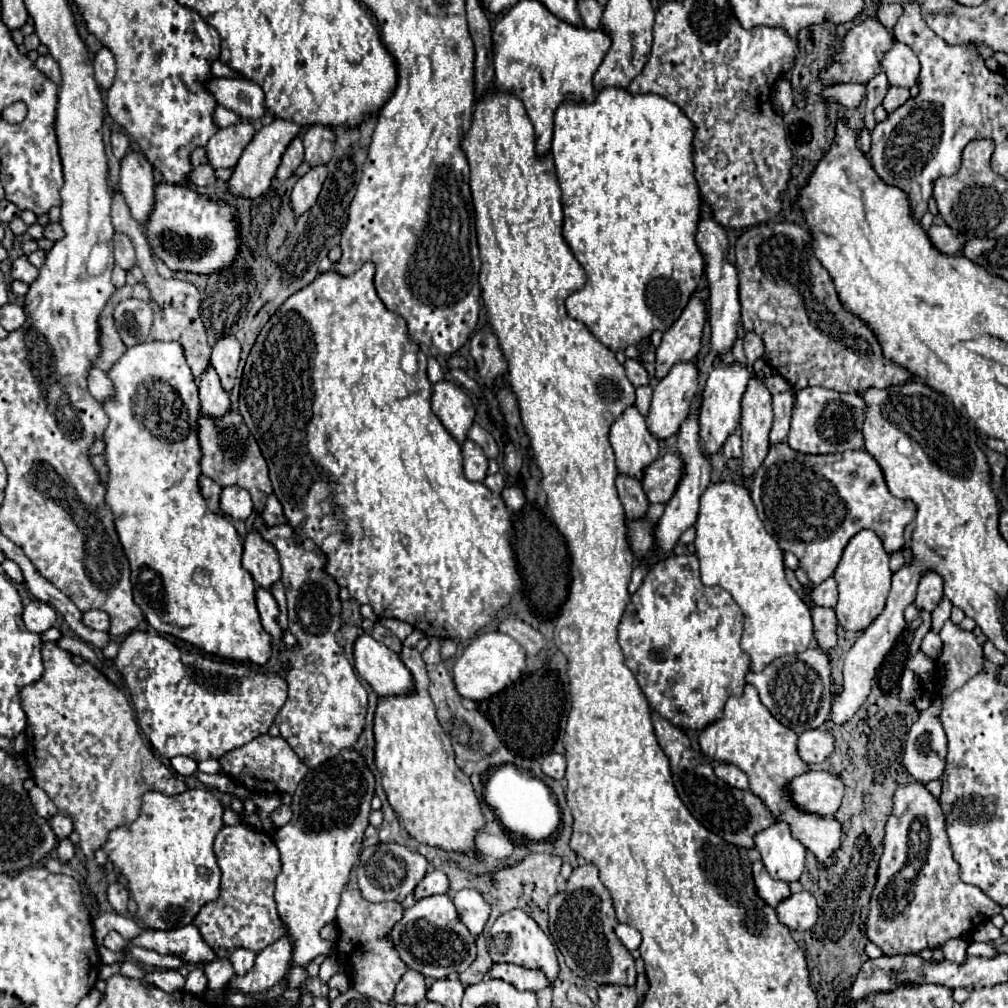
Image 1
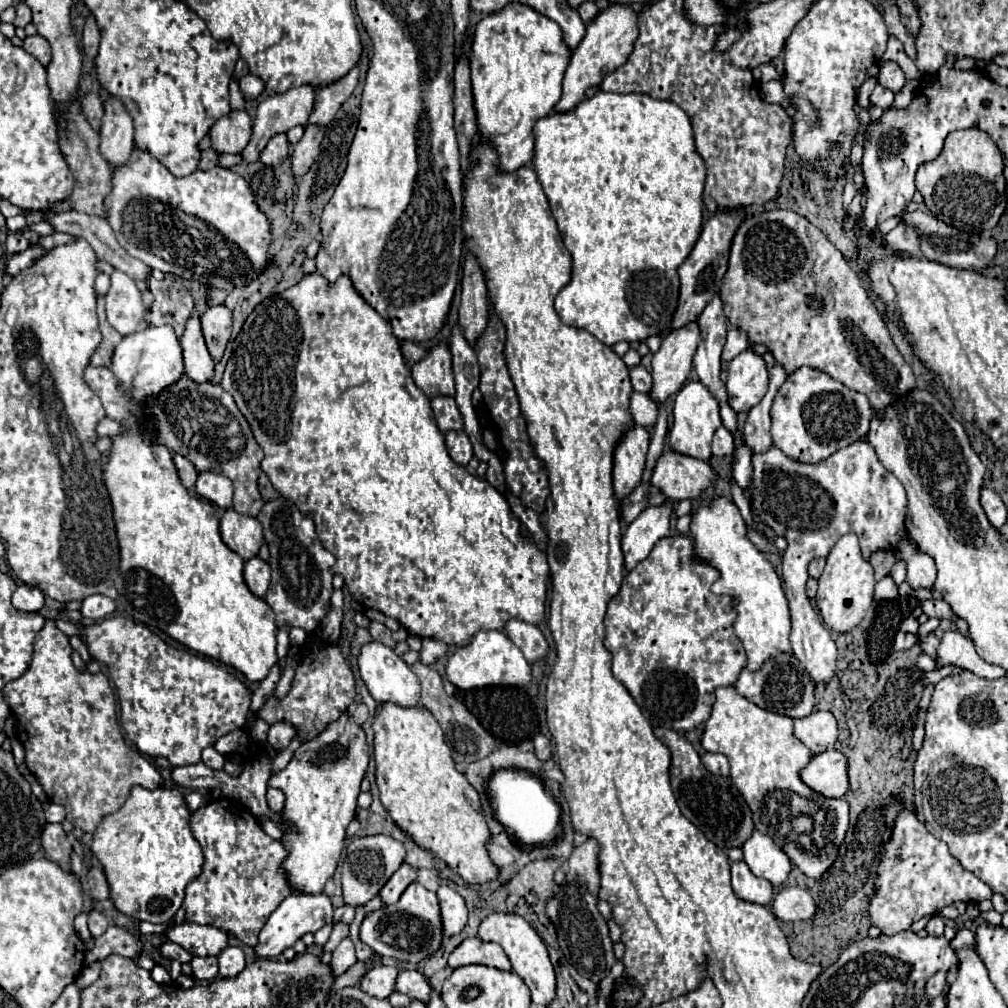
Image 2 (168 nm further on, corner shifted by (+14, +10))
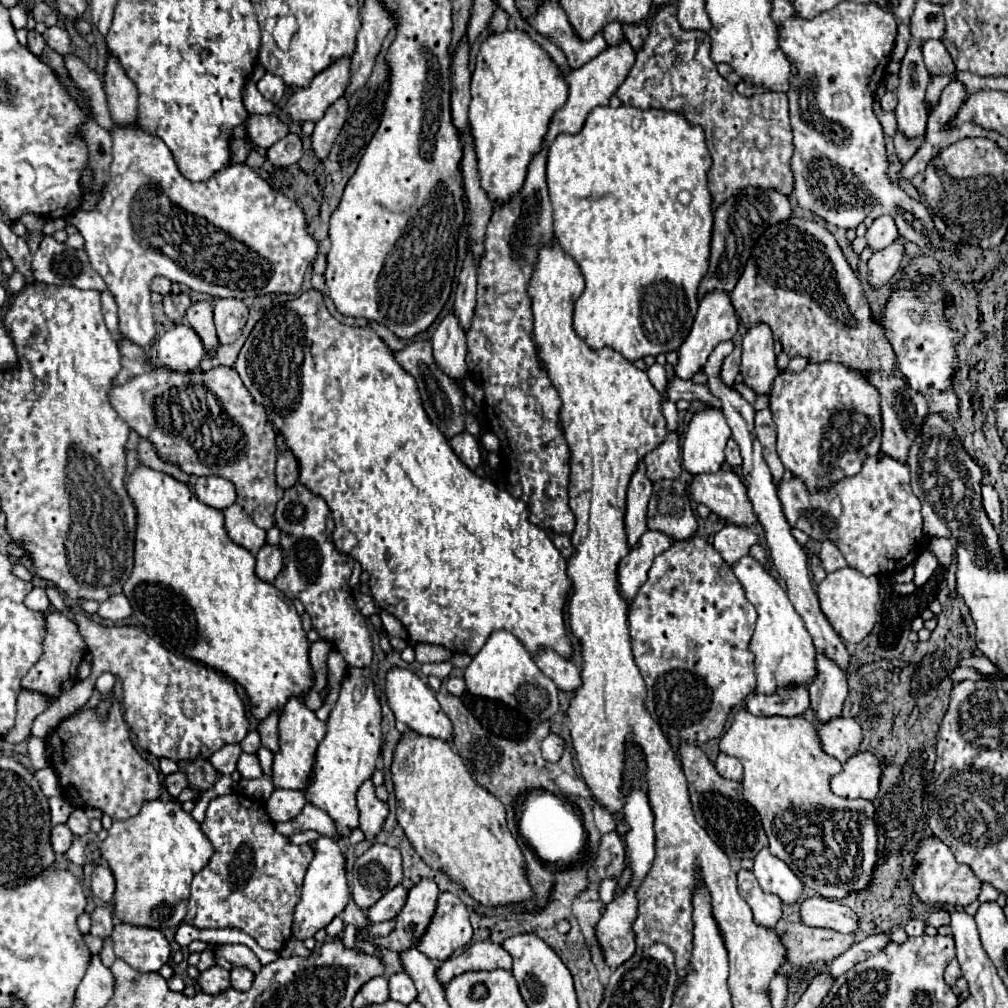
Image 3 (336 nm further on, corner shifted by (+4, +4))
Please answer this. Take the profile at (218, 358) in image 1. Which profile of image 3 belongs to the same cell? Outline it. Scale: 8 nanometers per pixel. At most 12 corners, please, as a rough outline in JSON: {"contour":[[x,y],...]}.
{"contour":[[218,298],[214,322],[220,344],[232,344],[248,320],[248,306]]}

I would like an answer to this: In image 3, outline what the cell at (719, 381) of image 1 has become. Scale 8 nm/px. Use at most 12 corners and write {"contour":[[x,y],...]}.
{"contour":[[720,410],[694,414],[682,444],[692,474],[718,472],[730,428]]}

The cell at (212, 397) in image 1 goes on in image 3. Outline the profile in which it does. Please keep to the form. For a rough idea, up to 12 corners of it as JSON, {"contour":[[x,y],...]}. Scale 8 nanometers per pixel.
{"contour":[[210,300],[192,302],[186,322],[212,352],[218,336]]}

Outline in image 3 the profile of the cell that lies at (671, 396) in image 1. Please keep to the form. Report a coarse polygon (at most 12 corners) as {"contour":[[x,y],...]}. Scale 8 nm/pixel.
{"contour":[[730,294],[700,300],[678,350],[676,376],[690,380],[716,344],[738,330]]}

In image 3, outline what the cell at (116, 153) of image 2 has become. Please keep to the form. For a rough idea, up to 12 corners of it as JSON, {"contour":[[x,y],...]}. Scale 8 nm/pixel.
{"contour":[[112,54],[104,92],[114,124],[134,124],[138,92]]}

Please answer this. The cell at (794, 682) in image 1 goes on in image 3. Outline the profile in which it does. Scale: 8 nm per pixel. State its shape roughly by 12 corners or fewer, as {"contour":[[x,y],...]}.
{"contour":[[804,686],[752,694],[754,716],[800,716],[810,708]]}

